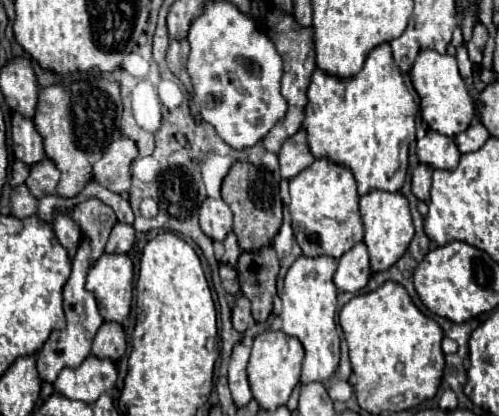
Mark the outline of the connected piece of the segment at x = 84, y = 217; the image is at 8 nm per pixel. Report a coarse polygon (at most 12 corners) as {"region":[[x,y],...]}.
{"region":[[87,198],[73,218],[91,242],[91,264],[117,224],[111,206]]}

